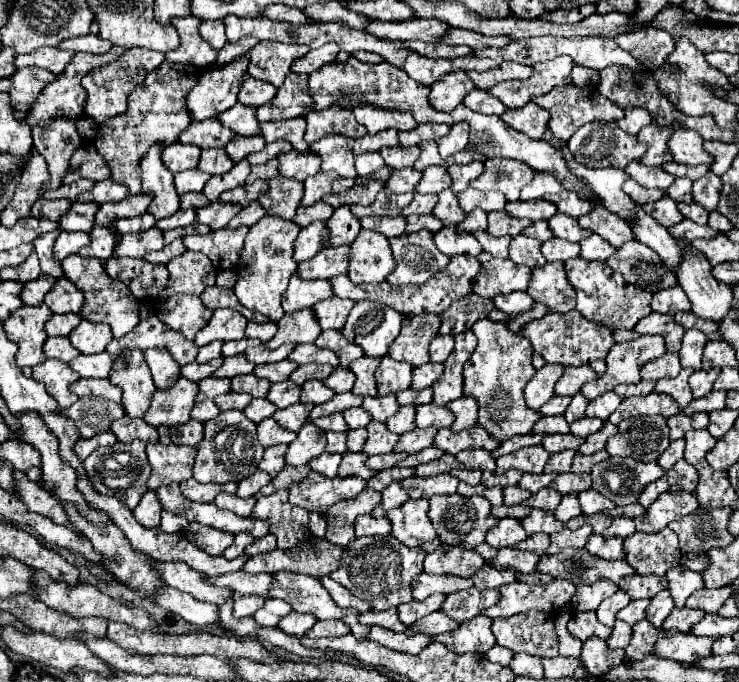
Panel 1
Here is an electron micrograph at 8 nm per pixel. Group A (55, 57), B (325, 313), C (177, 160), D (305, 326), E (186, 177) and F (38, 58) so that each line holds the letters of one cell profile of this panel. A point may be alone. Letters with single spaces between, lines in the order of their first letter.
A F
B
C
D
E

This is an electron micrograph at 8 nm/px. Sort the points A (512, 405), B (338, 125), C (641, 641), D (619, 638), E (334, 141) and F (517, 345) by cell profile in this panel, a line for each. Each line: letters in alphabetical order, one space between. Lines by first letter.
A F
B
C
D
E

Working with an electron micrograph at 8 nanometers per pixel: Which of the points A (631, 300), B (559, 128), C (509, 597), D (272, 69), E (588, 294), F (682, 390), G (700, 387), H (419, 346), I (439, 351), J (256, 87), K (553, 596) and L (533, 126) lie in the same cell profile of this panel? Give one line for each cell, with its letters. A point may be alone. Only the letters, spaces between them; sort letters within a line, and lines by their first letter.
A E
B
C K
D
F
G
H
I
J
L

